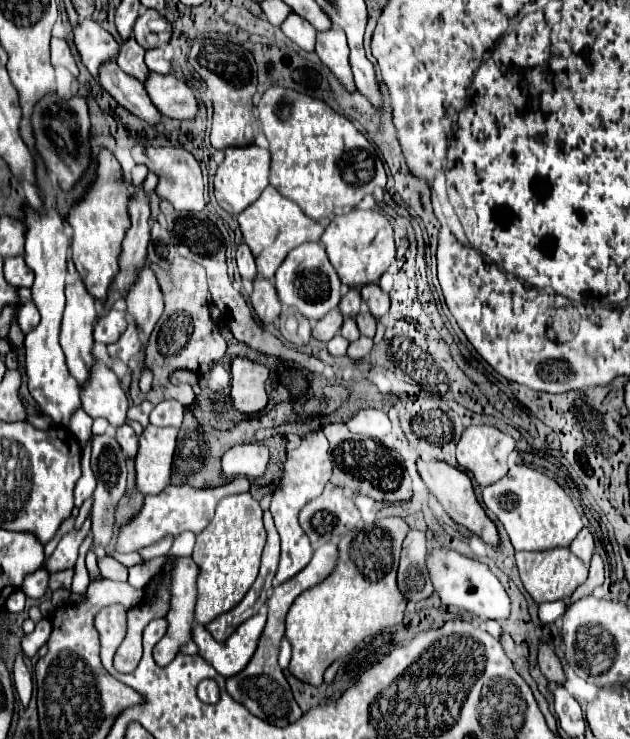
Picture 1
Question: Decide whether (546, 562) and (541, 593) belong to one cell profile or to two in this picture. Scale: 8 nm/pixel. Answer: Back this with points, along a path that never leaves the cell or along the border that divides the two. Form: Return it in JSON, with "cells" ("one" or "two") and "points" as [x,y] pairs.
{"cells":"one","points":[[536,582]]}

